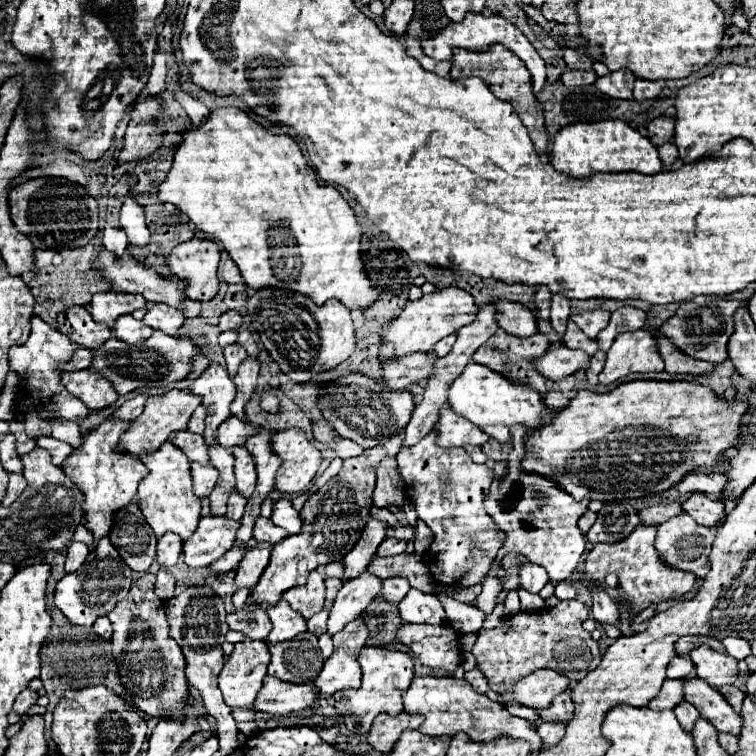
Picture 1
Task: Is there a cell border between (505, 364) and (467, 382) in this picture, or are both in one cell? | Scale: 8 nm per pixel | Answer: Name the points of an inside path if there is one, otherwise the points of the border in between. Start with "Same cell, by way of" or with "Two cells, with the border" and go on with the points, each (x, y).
Two cells, with the border (473, 360), (503, 375), (511, 380), (511, 382), (525, 384), (525, 386), (531, 387), (535, 391)

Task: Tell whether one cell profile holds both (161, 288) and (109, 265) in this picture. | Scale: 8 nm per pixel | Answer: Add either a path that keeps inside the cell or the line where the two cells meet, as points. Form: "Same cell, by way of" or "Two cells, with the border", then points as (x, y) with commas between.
Same cell, by way of (135, 275)

